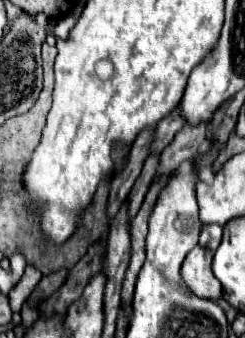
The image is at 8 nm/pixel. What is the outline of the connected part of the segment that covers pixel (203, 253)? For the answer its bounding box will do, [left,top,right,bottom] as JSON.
[181,245,223,301]

